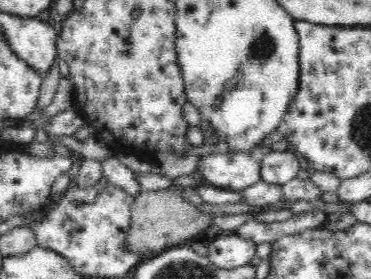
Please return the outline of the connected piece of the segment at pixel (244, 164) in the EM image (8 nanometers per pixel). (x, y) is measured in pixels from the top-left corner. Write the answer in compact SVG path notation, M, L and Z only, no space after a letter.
M218 149L199 159L199 170L209 184L219 188L244 190L261 181L261 163L249 155L235 155Z

